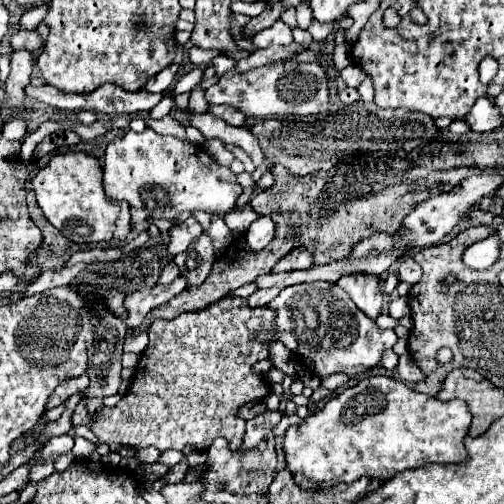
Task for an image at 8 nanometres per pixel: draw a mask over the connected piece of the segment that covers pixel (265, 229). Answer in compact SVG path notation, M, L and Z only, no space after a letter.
M268 216L258 218L256 222L252 222L252 226L246 232L246 242L250 246L250 252L258 254L260 250L266 248L266 244L274 238L274 222Z

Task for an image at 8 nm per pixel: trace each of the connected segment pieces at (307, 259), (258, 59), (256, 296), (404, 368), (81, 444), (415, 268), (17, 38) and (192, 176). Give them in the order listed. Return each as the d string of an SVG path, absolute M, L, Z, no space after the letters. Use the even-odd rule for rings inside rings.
M294 248L290 250L284 258L278 260L276 264L276 272L286 272L286 270L306 270L310 268L314 262L314 254L308 248Z
M290 44L290 46L268 46L264 50L258 50L254 54L250 54L248 58L244 60L238 60L234 70L238 70L240 74L252 70L252 68L260 68L260 66L266 66L266 64L272 64L272 62L280 62L280 60L288 60L292 54L296 52L302 52L304 46L298 46L298 44Z
M280 288L259 289L247 298L247 303L251 307L265 306L279 294L280 290Z
M408 352L400 356L400 362L398 362L398 374L400 374L400 378L402 378L404 382L420 382L420 380L426 378L424 372L414 364L414 360L410 358Z
M74 438L74 448L72 448L72 454L76 456L76 458L80 458L80 460L86 460L86 458L90 458L92 454L96 452L96 444L92 444L90 440L86 440L86 438Z
M408 256L408 258L400 264L400 268L398 268L398 278L400 278L400 282L416 284L416 282L420 280L420 276L422 276L422 268L414 262L412 256Z
M18 30L14 36L12 36L12 48L14 50L28 50L32 54L36 54L40 48L42 48L42 40L36 32L28 32L28 30Z
M152 128L144 132L124 132L122 138L116 138L106 146L104 154L104 190L110 198L126 200L132 208L142 208L150 218L178 218L180 214L194 210L214 210L218 214L230 212L236 206L242 186L236 182L236 176L230 168L212 160L200 146L182 142L174 136L156 134Z

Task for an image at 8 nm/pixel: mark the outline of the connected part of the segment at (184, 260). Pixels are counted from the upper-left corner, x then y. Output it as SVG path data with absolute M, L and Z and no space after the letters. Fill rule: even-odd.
M202 232L202 238L194 240L188 246L188 250L184 250L174 258L174 262L180 266L180 274L188 280L188 286L196 286L202 284L210 274L214 258L216 256L212 238L206 232Z

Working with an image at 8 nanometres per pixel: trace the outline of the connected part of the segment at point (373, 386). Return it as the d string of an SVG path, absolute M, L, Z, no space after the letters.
M370 376L360 380L352 388L344 388L340 394L332 396L322 408L312 412L300 426L290 426L284 436L284 456L286 466L292 472L296 484L302 490L318 490L320 486L350 484L360 476L370 476L378 480L390 480L398 472L420 468L430 462L464 462L466 448L462 444L470 428L470 412L466 402L450 400L442 402L438 398L414 392L404 382L388 376Z

